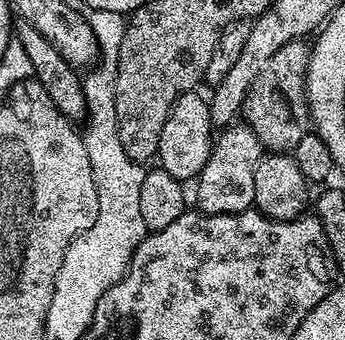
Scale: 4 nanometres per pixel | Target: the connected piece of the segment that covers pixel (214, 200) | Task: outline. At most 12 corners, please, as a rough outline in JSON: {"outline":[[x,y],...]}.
{"outline":[[246,124],[214,139],[194,183],[204,214],[254,207],[265,151]]}

